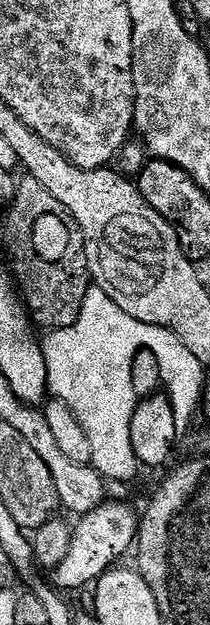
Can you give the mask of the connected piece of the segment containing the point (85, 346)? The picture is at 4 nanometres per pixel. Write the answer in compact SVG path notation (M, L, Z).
M95 288L89 289L86 300L82 304L82 312L70 328L51 331L43 339L44 355L46 356L46 372L51 397L57 402L66 404L70 412L82 424L82 432L86 432L86 440L92 453L91 466L99 472L101 478L112 482L128 482L138 471L138 463L134 456L134 444L130 444L130 420L136 411L138 401L134 392L134 383L130 381L130 368L134 364L134 356L139 350L147 350L152 342L173 341L172 333L150 324L142 324L134 320L106 292Z

